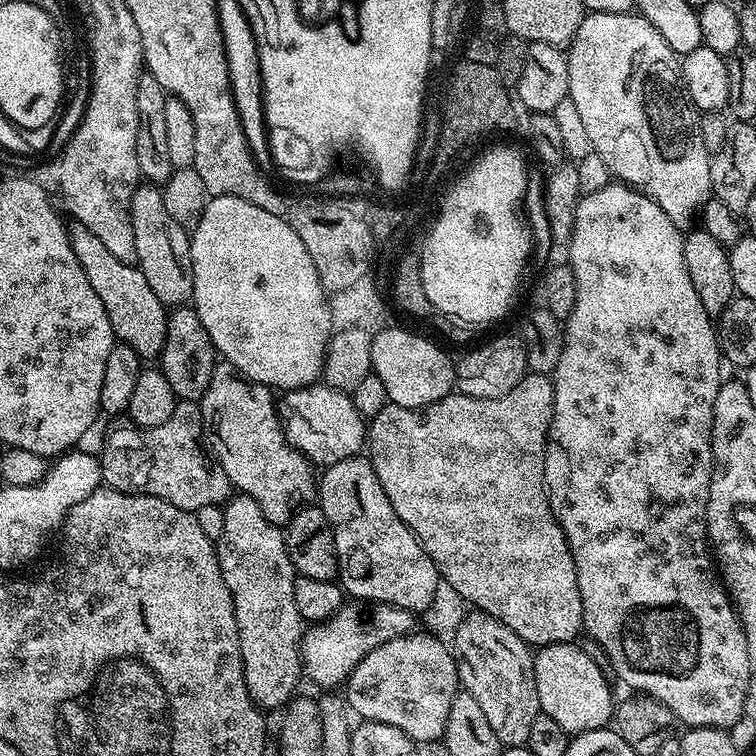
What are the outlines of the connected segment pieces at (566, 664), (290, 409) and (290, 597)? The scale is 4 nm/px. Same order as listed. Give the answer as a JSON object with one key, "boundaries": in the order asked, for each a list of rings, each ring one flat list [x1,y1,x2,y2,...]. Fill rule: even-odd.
{"boundaries":[[[575,643,545,644,535,653,534,659,534,678,543,715,554,718,554,722,569,734,598,730,611,721,613,685,602,678,602,672]],[[323,382,283,393,280,419,288,440,316,466,342,462,342,458,361,455,366,448,366,417,357,410,351,395,328,388],[320,464,320,465,319,465]],[[233,495,223,509,226,523,222,538,214,543,222,578,226,578,226,590,230,590,236,607,246,690,257,708,280,710,292,700,296,683,302,680,302,621,298,606,294,606,294,582,298,573,284,545,285,533,268,521,266,514,262,514,262,506,252,496]]]}

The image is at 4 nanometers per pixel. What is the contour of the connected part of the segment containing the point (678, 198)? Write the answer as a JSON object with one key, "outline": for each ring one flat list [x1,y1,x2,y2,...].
{"outline":[[631,11,588,12,578,26,578,34,572,40,566,55,568,58,568,97,574,102,574,107,577,108,578,114,586,126,586,131,590,134,593,153,601,156,609,173,619,183,626,184,629,188,635,188,636,191,646,194,646,198,658,202,658,206,662,206,662,211,666,213,666,218,670,218,670,222,674,222,676,228,687,229,689,227,687,224,691,220,697,219,700,209,704,207,706,201,713,199,713,194,710,186,710,151,703,144,702,134,699,130,701,113,692,104,692,99,685,88,681,72,681,57,677,56,674,50,670,50,666,38,662,38,662,34,658,34,658,30,654,30,654,26,650,26,647,18,633,14]]}

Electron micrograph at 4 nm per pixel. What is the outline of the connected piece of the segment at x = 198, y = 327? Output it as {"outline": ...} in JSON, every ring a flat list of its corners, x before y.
{"outline":[[176,306,167,313,166,340,158,357,158,367,163,372,166,382,170,382,170,390,180,400,199,402,206,394,206,386,210,386,212,372,218,363,218,353,210,334,206,334,206,326,202,326,202,318,198,318,195,307]]}

